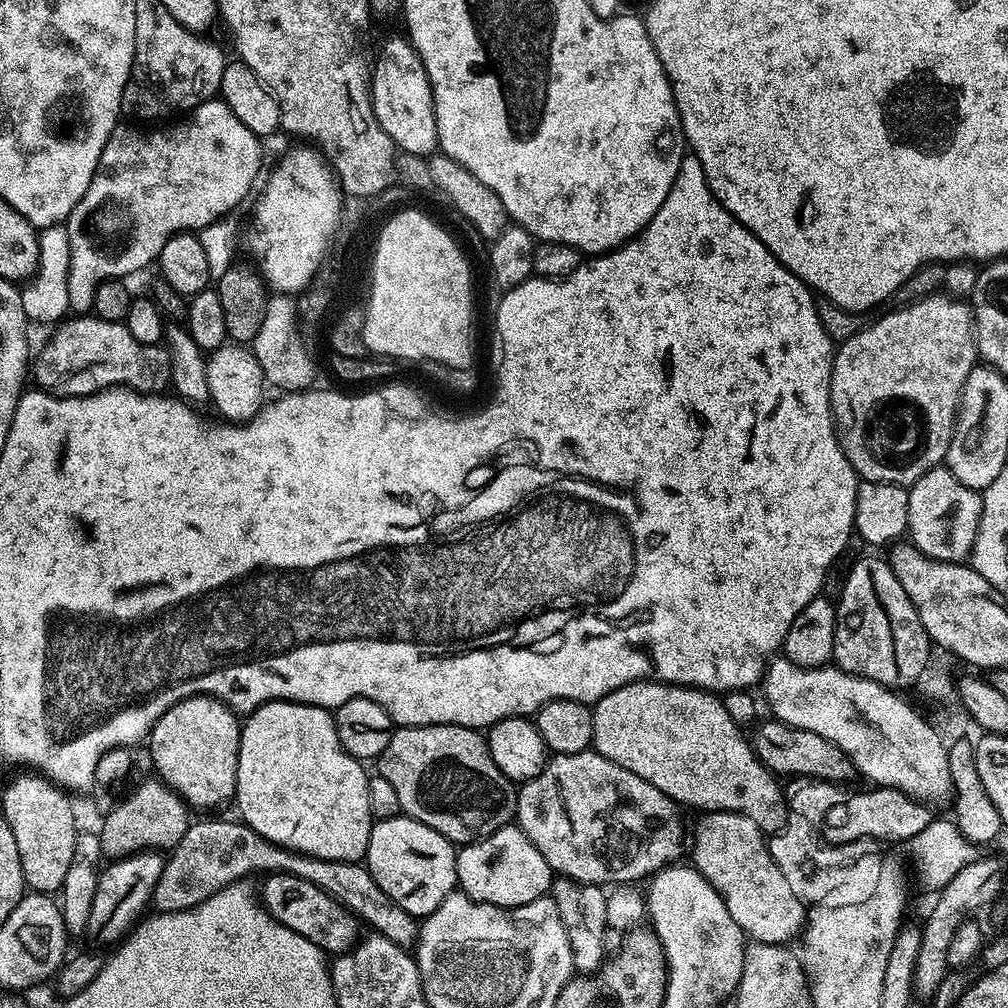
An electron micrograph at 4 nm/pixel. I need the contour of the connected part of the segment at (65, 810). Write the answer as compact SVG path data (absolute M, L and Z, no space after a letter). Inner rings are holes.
M39 774L20 776L4 792L2 814L14 834L18 858L22 862L24 883L33 893L59 893L66 873L70 871L70 858L74 858L78 827L76 812L72 809L69 793Z

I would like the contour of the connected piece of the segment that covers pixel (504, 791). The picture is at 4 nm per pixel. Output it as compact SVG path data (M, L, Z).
M457 724L397 727L386 750L378 757L378 774L394 786L400 811L438 830L453 845L463 846L500 828L507 828L516 815L517 785L490 758L483 731Z

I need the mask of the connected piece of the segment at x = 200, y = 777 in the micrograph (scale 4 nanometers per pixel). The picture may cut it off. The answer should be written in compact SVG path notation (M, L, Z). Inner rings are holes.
M191 696L178 702L170 710L166 710L162 718L158 718L158 722L148 734L146 747L152 755L152 764L156 767L155 775L172 791L178 793L189 809L216 808L227 800L229 803L236 795L241 727L237 713L215 696Z

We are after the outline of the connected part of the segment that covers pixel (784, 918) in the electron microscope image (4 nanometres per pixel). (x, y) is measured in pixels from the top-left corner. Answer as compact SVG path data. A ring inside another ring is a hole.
M709 812L699 817L696 824L696 845L691 845L691 863L720 892L726 902L726 910L730 910L730 918L738 922L745 937L762 944L784 944L791 936L799 937L806 923L806 905L790 890L790 882L786 882L786 874L778 870L774 858L768 852L765 833L737 812Z

